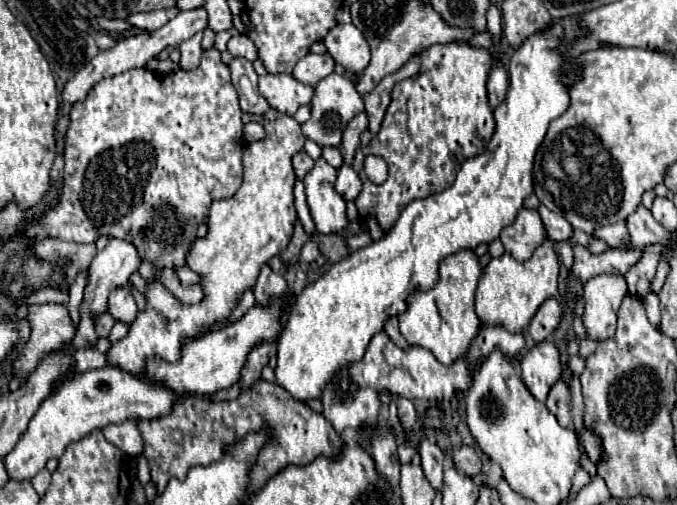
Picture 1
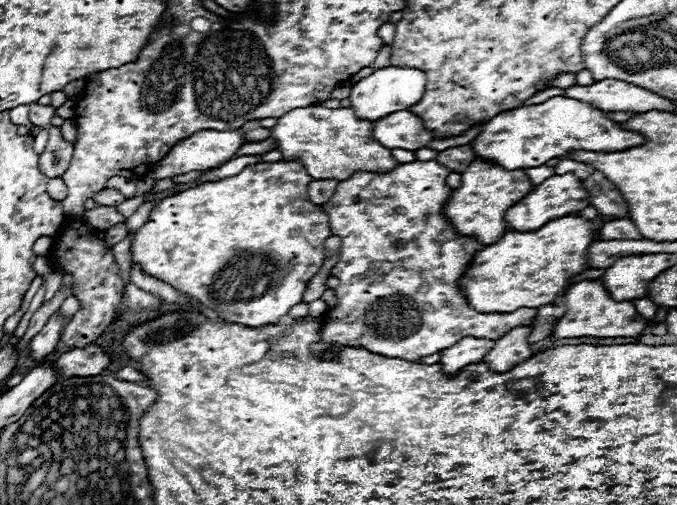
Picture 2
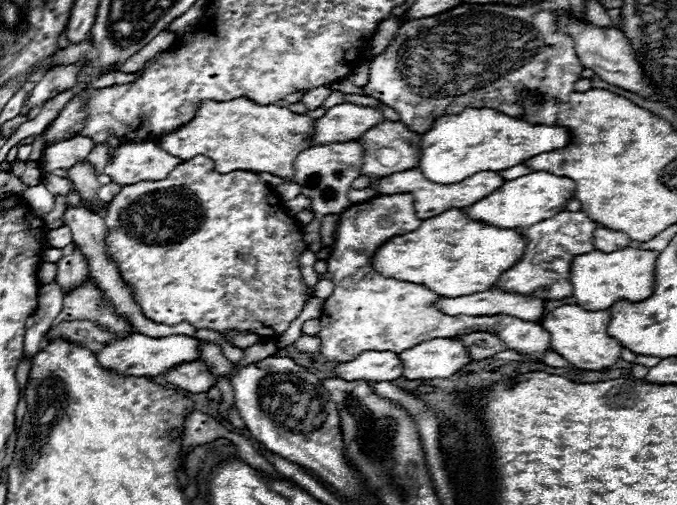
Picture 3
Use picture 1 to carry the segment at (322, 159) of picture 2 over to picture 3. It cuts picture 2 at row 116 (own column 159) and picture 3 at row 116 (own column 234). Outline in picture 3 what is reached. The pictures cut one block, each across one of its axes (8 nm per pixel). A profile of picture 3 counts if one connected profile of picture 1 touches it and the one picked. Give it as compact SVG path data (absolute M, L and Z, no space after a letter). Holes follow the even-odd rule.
M236 98L228 102L206 100L196 108L192 122L208 122L206 128L178 128L170 136L160 136L158 146L168 150L180 160L190 160L194 156L208 156L214 160L216 172L228 174L232 170L248 172L270 172L290 180L294 176L294 158L310 148L306 138L314 132L314 120L306 114L294 114L288 108L270 104L260 106L248 98ZM168 138L168 140L166 140ZM168 146L168 148L166 148Z

